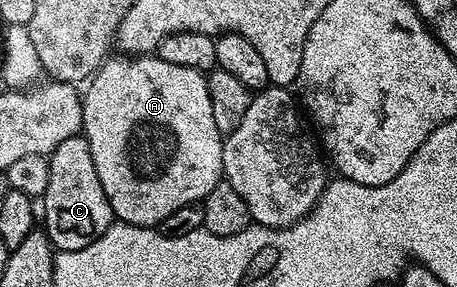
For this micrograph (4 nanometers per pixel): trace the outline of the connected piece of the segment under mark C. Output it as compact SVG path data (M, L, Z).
M84 135L68 137L48 154L49 174L47 175L47 191L43 198L45 204L45 222L43 228L49 237L50 246L57 251L79 251L87 247L103 231L114 224L111 203L107 203L107 195L103 191L103 183L99 183L99 175L95 171L95 163L91 159L89 144Z

